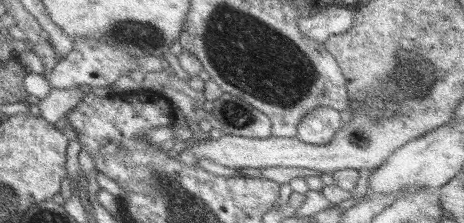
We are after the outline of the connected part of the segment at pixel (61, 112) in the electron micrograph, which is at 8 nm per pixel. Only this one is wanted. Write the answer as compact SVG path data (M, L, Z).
M80 87L51 89L47 97L41 99L38 105L41 118L54 125L62 120L71 109L74 109L84 97Z

